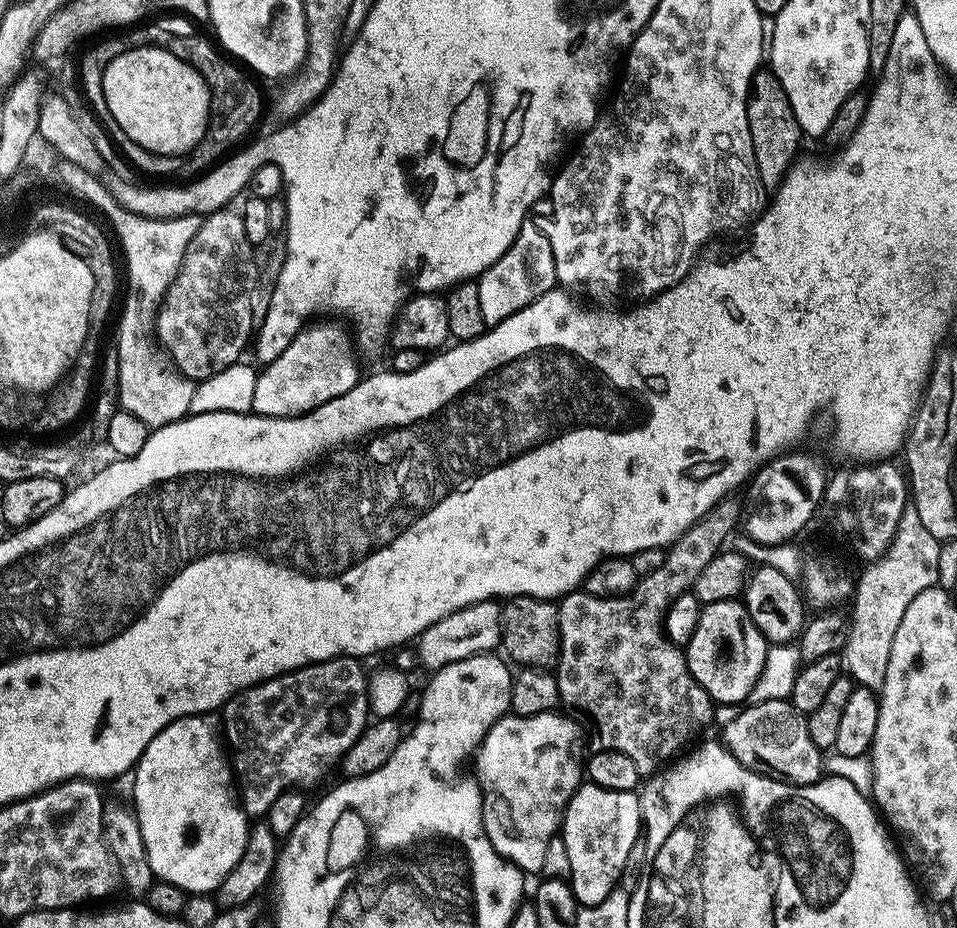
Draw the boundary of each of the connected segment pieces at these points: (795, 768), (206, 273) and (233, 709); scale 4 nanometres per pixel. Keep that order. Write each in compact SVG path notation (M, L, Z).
M785 699L758 701L749 703L747 707L739 709L741 712L725 726L722 737L728 751L738 758L740 765L758 775L783 780L786 784L818 783L825 771L820 761L822 750L814 738L810 738L807 719L796 711L793 704Z
M229 206L226 208L219 208L217 212L211 212L208 216L201 219L198 234L194 234L190 246L186 246L186 254L182 258L182 266L178 270L174 282L166 290L164 301L160 303L159 308L156 309L156 315L154 317L154 336L160 339L161 346L172 355L172 360L176 363L177 368L175 371L179 373L181 377L187 378L193 382L199 382L206 378L210 378L214 374L226 370L226 366L237 363L237 361L243 357L240 355L243 354L244 347L246 347L247 344L249 347L250 341L254 336L254 323L251 316L250 302L252 301L254 288L259 284L261 271L261 265L258 262L256 264L255 258L252 257L252 252L254 252L254 246L246 238L246 226L242 226L242 218L235 207Z
M345 655L307 664L304 668L252 684L224 705L222 736L230 749L230 763L245 816L263 817L270 806L274 806L278 794L304 786L300 784L318 783L328 766L354 746L370 723L368 676L360 664L363 663L357 657Z

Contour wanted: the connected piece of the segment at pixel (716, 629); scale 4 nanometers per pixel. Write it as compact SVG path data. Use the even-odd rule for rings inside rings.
M739 599L705 604L700 609L698 630L694 630L694 638L686 645L688 669L713 701L739 705L739 700L744 700L755 686L752 676L748 676L748 648L744 648L744 644L760 644L763 637ZM736 644L740 644L740 664L736 664L736 660L728 664L728 652L736 652ZM728 668L732 668L732 676L728 676ZM736 676L748 676L748 684L740 684Z

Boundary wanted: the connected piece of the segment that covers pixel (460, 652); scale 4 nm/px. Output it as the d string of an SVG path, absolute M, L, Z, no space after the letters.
M483 600L477 604L466 606L462 610L447 612L441 620L431 624L420 633L415 641L416 656L429 673L434 674L440 668L450 666L450 662L458 662L462 658L491 653L501 647L500 643L500 609L496 600Z

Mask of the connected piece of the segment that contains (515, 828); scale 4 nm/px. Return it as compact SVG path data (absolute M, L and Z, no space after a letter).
M553 710L533 716L513 716L501 718L480 743L474 753L476 774L474 781L480 788L484 829L498 854L516 865L521 872L543 873L542 862L546 858L546 842L554 838L564 823L564 811L570 798L582 783L582 768L572 757L572 743L576 740L578 725L575 720Z

